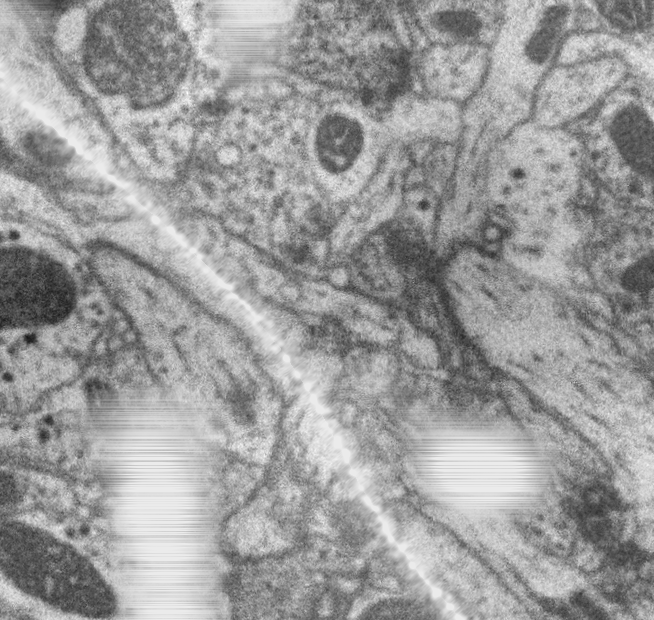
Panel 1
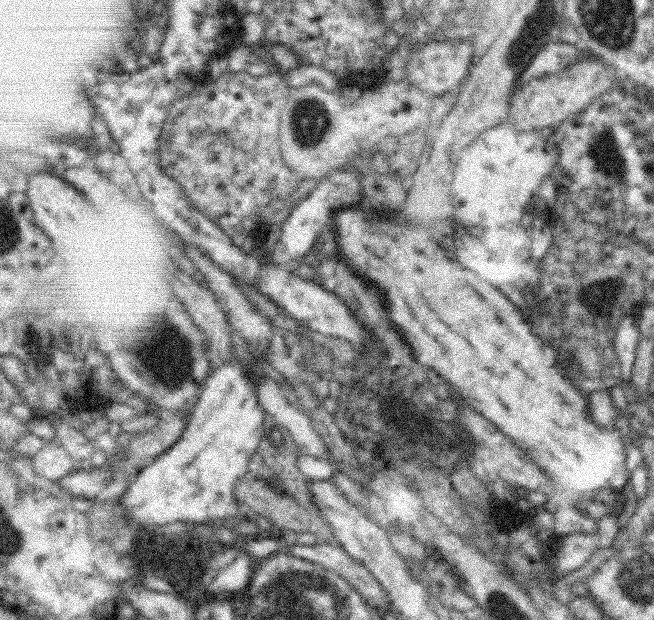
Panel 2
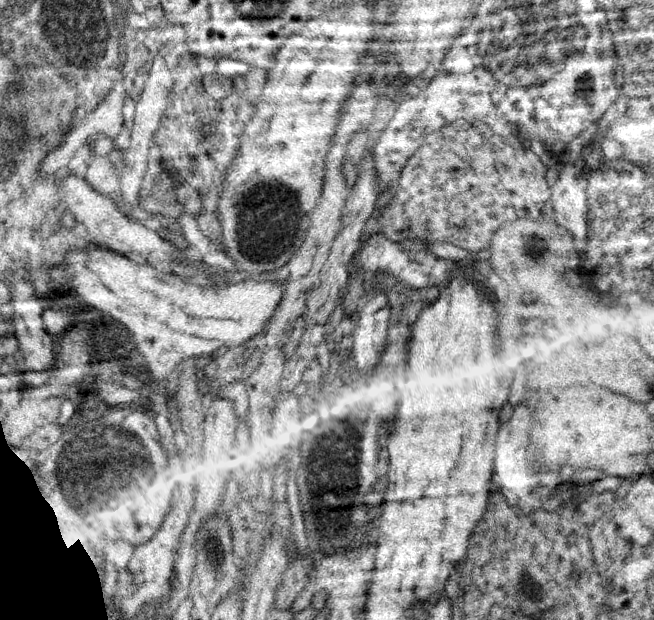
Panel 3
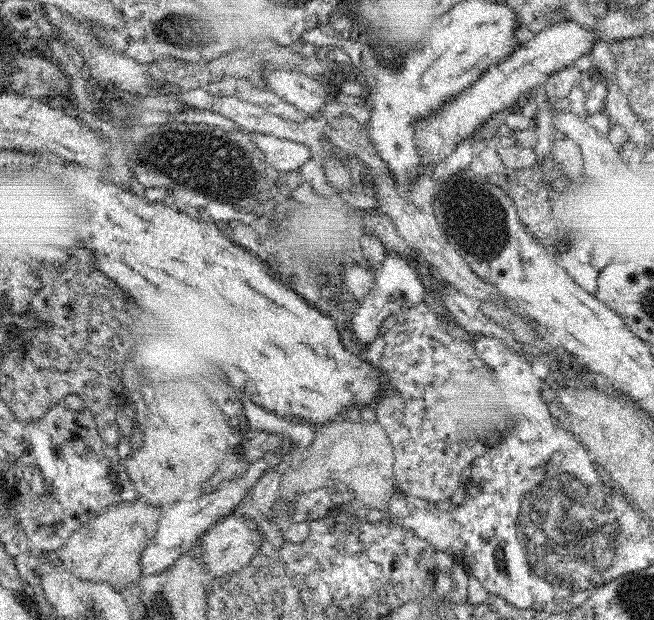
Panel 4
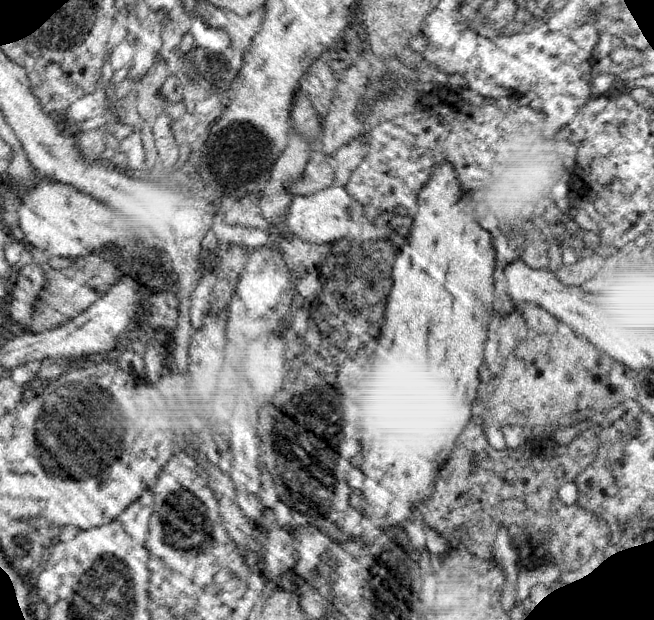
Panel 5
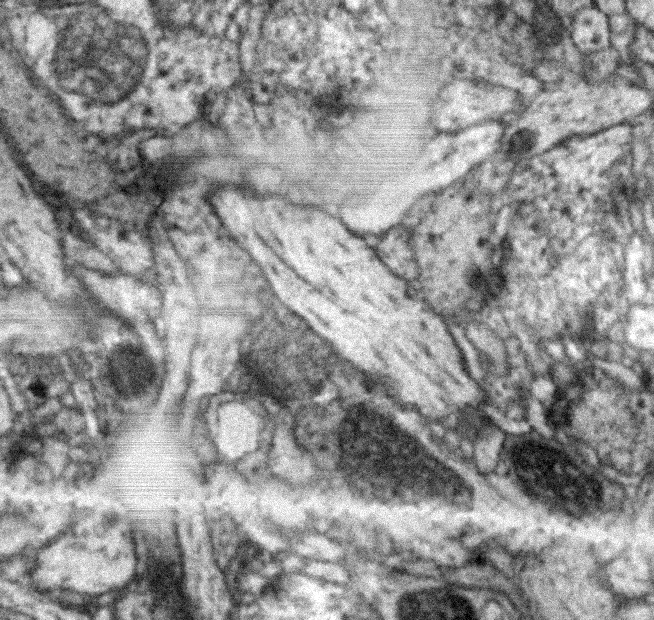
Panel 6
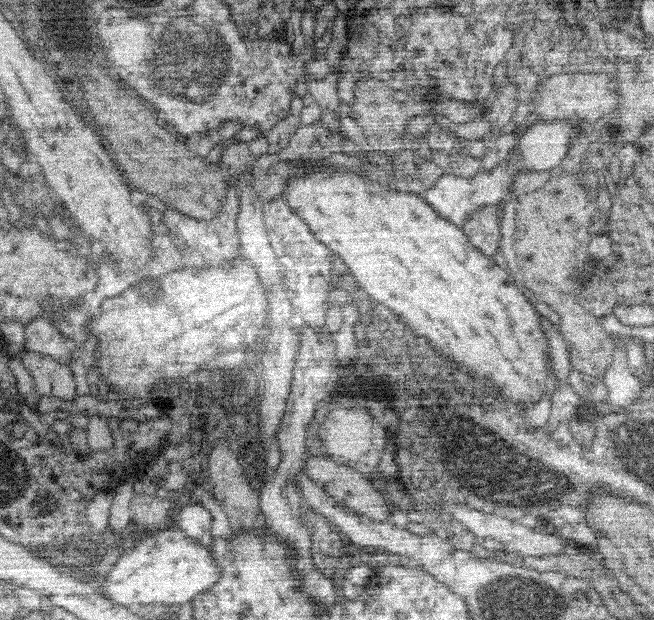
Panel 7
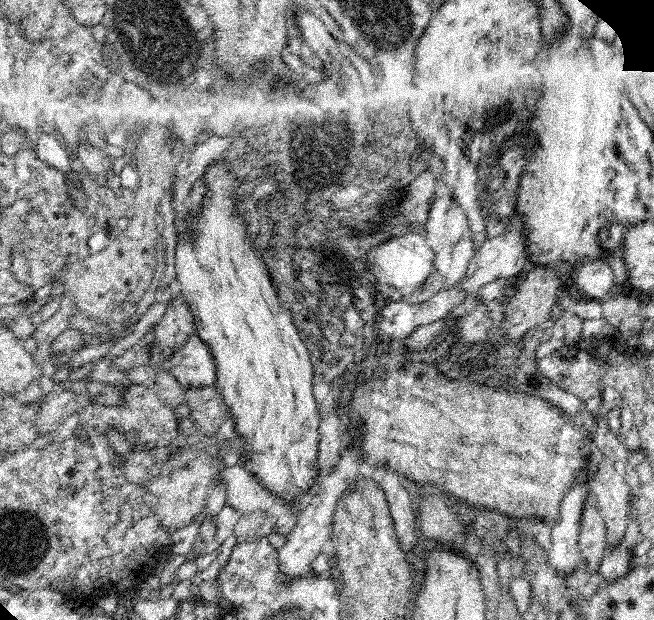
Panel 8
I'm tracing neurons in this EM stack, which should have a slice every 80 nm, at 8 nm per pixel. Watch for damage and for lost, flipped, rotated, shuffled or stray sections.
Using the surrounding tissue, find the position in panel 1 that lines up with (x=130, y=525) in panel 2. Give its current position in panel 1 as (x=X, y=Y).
(x=217, y=572)

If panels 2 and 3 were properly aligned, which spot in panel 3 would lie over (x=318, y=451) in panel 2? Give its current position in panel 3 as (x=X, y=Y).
(x=255, y=403)

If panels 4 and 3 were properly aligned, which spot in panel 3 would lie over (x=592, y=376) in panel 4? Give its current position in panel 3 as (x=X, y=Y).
(x=376, y=61)

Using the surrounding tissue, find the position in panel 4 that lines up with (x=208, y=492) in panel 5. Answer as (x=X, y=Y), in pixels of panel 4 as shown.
(x=200, y=63)

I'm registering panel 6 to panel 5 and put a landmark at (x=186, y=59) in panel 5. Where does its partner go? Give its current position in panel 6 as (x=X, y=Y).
(x=20, y=361)

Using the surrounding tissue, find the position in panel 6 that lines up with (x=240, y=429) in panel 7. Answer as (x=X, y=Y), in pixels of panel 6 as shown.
(x=135, y=417)

